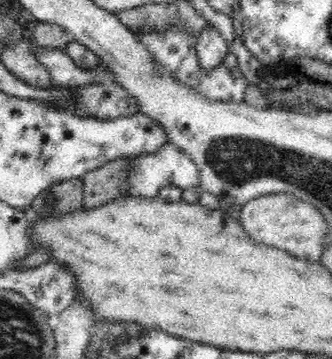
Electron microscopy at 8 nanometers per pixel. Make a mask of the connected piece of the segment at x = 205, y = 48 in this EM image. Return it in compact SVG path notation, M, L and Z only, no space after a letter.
M207 22L197 36L197 53L202 67L210 68L222 64L229 51L220 31L211 22Z

